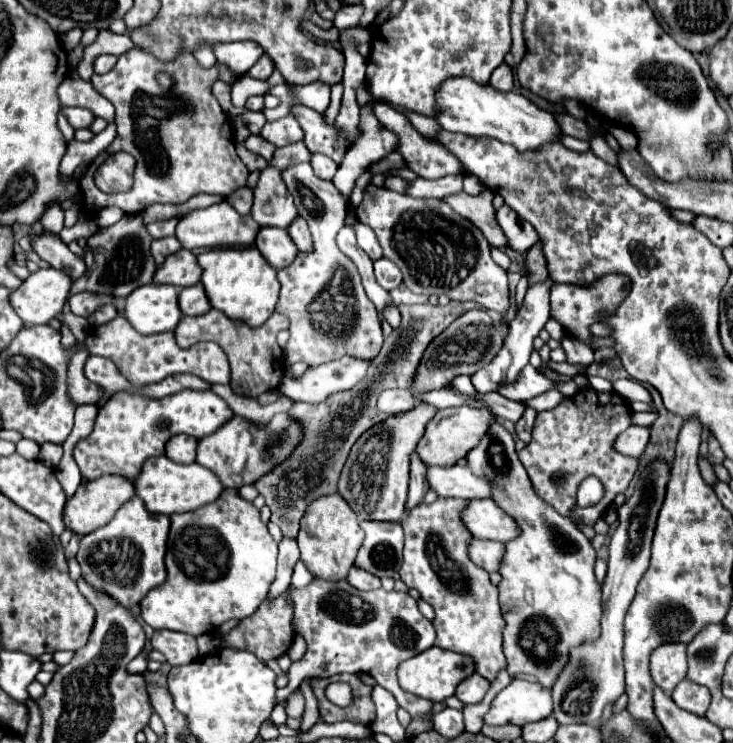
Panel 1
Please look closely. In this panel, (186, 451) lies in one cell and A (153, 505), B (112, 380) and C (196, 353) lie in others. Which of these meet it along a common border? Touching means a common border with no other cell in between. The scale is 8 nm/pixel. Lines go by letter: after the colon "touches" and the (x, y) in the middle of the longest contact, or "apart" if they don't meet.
A: touches (177, 462)
B: apart
C: apart

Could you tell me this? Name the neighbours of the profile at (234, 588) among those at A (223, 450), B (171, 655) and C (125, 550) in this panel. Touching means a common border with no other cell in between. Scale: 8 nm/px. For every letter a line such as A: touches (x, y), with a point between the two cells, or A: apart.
A: touches (231, 487)
B: touches (177, 631)
C: touches (164, 562)

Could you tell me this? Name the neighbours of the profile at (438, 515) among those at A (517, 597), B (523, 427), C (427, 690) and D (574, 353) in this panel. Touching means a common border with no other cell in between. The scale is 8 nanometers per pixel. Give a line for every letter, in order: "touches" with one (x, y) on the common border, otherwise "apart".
A: touches (504, 627)
B: apart
C: touches (459, 653)
D: apart

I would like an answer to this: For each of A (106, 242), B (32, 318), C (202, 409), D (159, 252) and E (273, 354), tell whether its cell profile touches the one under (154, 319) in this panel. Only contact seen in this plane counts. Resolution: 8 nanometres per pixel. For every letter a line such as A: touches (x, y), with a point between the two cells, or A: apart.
A: touches (136, 288)
B: apart
C: apart
D: apart
E: touches (177, 324)

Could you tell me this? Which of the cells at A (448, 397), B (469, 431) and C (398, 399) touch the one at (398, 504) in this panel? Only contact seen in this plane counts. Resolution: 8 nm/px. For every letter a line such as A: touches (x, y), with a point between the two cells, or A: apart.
A: touches (429, 404)
B: touches (424, 431)
C: touches (405, 410)

